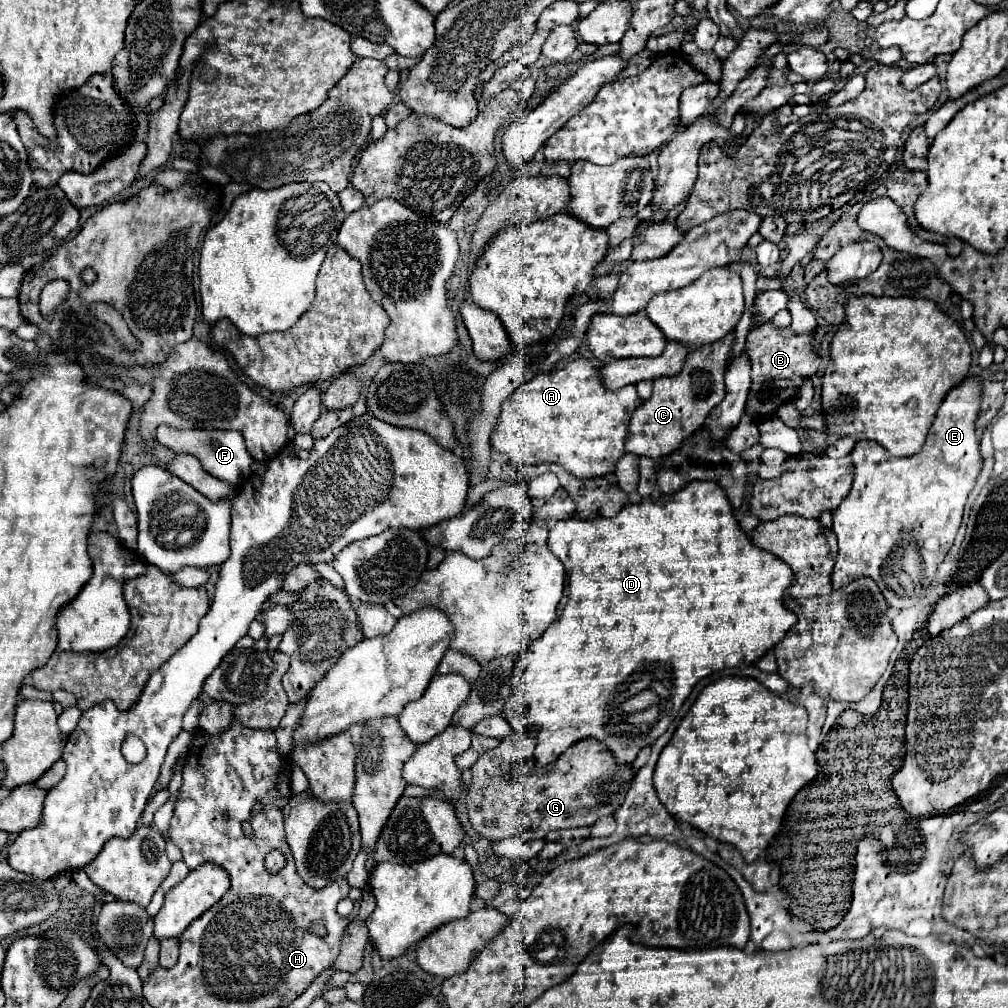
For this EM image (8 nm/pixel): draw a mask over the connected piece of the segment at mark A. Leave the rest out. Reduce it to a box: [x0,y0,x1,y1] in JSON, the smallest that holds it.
[491,360,643,478]

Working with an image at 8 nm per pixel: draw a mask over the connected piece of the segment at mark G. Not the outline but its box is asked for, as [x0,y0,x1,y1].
[465,730,635,840]

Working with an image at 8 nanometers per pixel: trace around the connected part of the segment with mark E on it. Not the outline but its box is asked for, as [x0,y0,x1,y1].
[831,374,983,608]

